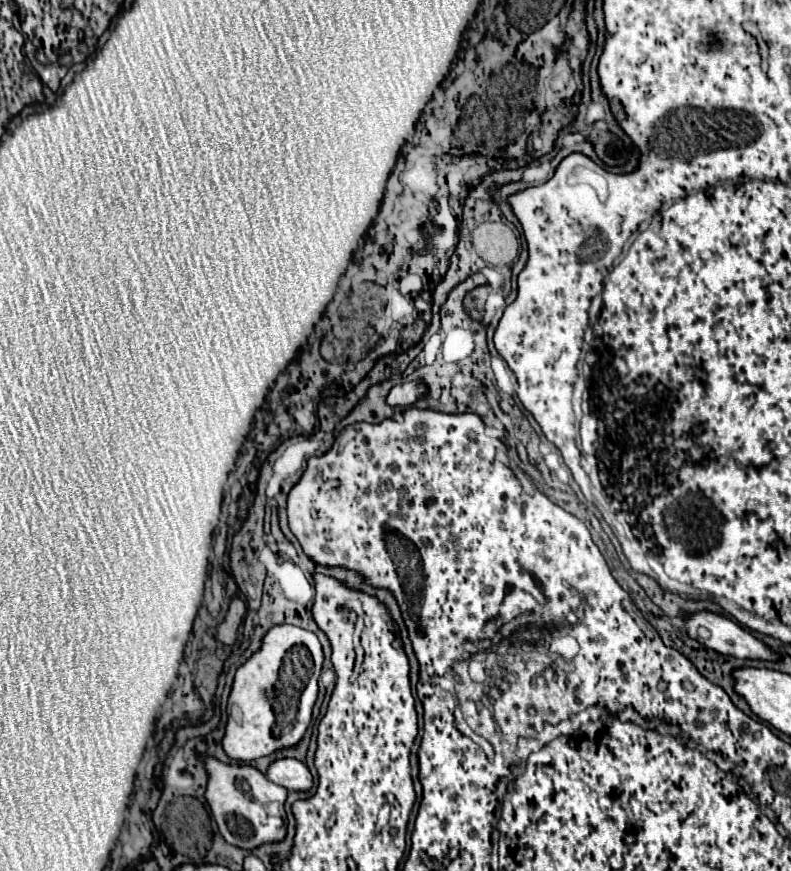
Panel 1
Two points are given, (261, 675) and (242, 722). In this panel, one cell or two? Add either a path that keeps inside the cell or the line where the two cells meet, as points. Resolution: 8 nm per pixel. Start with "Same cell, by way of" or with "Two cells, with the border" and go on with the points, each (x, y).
Same cell, by way of (253, 699)

